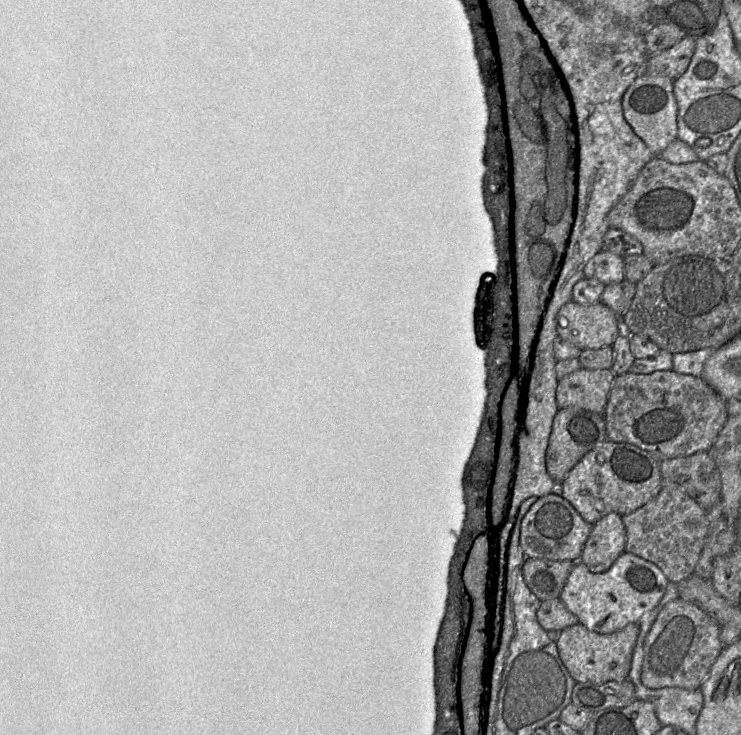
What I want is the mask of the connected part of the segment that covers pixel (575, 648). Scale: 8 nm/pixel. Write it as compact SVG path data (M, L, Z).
M577 623L560 632L556 645L563 664L577 683L602 684L628 679L638 634L638 623L610 634L599 634Z

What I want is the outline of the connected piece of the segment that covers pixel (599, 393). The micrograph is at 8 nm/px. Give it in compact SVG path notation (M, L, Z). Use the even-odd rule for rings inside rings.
M580 369L558 381L556 403L559 409L579 408L603 414L616 374L612 369Z

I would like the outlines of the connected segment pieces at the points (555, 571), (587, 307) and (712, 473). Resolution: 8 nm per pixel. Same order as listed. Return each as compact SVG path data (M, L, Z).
M526 558L523 577L527 587L540 600L559 598L575 562Z
M571 300L563 305L556 317L558 337L575 345L581 350L611 347L617 337L625 332L621 324L621 315L613 312L602 302L580 304Z
M709 452L659 460L659 469L662 480L680 485L706 511L721 500L721 475Z

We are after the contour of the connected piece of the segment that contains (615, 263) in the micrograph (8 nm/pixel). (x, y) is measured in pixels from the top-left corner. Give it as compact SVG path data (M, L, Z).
M601 250L585 265L584 276L598 280L604 285L625 280L624 258L609 251Z

